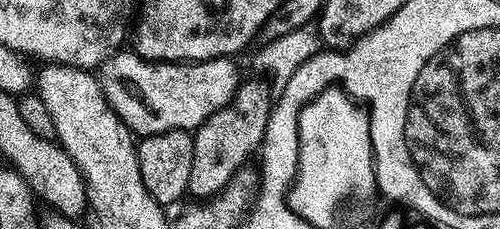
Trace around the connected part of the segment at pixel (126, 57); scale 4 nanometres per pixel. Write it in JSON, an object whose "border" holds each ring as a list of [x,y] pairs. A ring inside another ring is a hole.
{"border":[[[118,52],[100,67],[99,81],[110,108],[122,118],[134,135],[158,134],[164,130],[192,132],[228,105],[241,87],[243,75],[233,62],[236,61],[232,57],[209,58],[206,62],[149,62],[132,52]]]}

